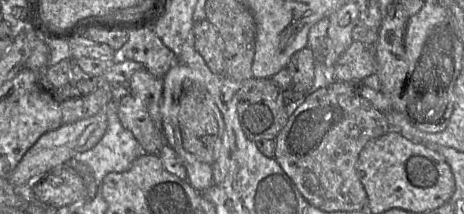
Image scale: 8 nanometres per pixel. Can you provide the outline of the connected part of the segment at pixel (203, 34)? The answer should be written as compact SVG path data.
M207 20L193 26L195 49L203 57L209 69L217 75L226 75L223 57L223 40L218 30Z

